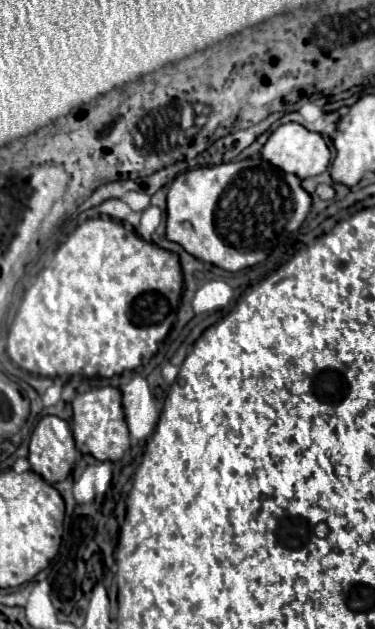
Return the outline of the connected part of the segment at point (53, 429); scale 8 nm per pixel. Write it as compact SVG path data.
M46 415L38 421L30 437L30 467L50 485L64 481L76 461L74 437L68 423L60 417Z

